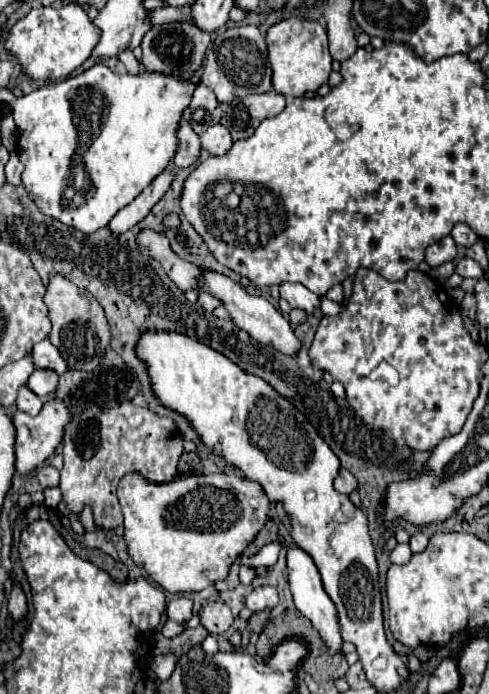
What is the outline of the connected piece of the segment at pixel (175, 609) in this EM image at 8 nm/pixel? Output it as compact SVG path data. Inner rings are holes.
M183 594L173 596L169 606L167 606L167 616L171 620L175 620L177 624L185 624L193 614L193 602L189 598L185 598Z

